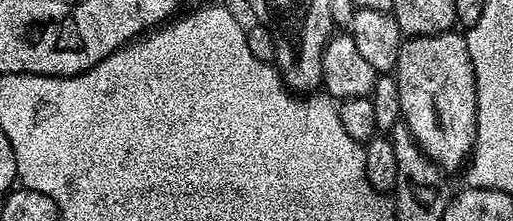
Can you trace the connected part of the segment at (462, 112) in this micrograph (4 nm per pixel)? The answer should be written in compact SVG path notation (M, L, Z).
M451 30L435 36L412 36L403 39L396 79L400 86L402 120L426 157L443 170L458 167L461 169L473 153L476 138L476 78L465 35L461 31Z

